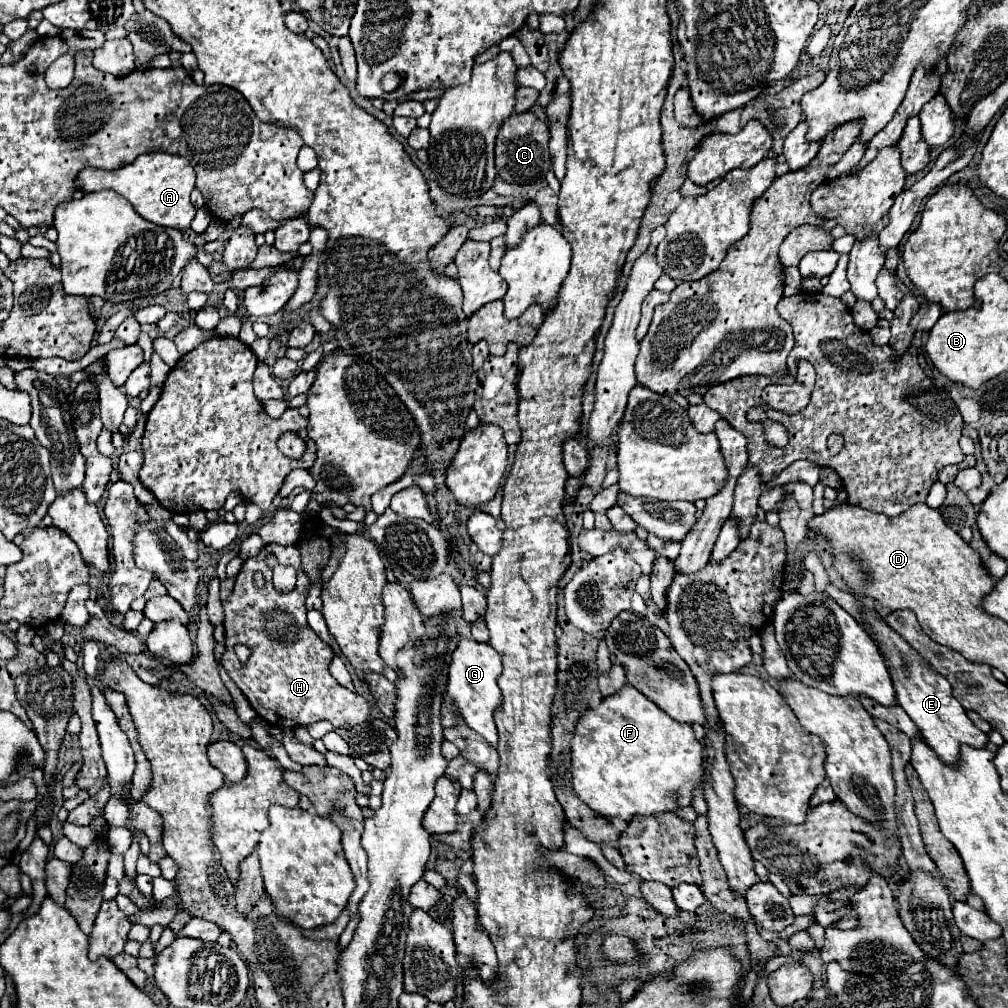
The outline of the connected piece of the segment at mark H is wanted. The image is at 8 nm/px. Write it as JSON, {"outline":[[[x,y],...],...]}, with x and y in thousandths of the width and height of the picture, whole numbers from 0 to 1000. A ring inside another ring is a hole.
{"outline":[[[266,540],[254,554],[246,554],[242,558],[240,565],[234,571],[234,579],[232,579],[230,589],[222,597],[222,609],[224,609],[224,613],[222,613],[224,615],[224,621],[222,621],[224,623],[224,647],[220,651],[220,661],[226,667],[226,671],[230,673],[230,677],[242,687],[242,690],[246,692],[246,696],[254,704],[254,708],[258,712],[262,712],[270,720],[294,722],[294,720],[308,720],[308,718],[317,716],[317,714],[325,714],[333,722],[339,716],[349,716],[351,720],[355,720],[355,718],[359,718],[365,712],[367,700],[365,700],[365,696],[359,690],[355,690],[355,688],[343,685],[341,681],[337,681],[329,673],[329,669],[325,667],[325,661],[327,661],[327,657],[331,653],[331,647],[306,621],[304,601],[302,601],[306,583],[308,583],[308,575],[306,575],[306,569],[298,563],[298,544],[296,542]],[[266,550],[272,550],[276,560],[292,562],[296,565],[296,577],[294,577],[294,583],[290,587],[276,589],[272,585],[272,581],[270,581],[270,563],[264,560],[264,552]],[[254,567],[260,567],[262,583],[254,583],[252,581],[252,569]],[[234,639],[244,639],[244,641],[250,643],[250,651],[246,653],[242,663],[238,663],[238,655],[236,655],[236,651],[232,647]]]}

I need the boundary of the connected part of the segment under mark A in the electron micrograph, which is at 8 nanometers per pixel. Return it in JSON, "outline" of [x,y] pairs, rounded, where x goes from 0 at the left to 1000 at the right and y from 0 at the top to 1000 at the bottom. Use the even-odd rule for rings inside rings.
{"outline":[[[165,151],[141,153],[131,163],[121,165],[117,169],[83,167],[75,177],[75,187],[81,190],[113,188],[121,192],[141,216],[157,224],[185,228],[194,212],[194,206],[188,200],[188,190],[192,188],[192,167],[185,157],[171,155]]]}

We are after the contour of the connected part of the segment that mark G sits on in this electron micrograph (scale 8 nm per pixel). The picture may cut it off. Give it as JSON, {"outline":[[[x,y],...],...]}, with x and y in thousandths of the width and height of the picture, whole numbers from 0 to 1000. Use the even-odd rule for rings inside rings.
{"outline":[[[458,633],[454,643],[448,649],[448,659],[444,669],[444,692],[440,694],[440,702],[446,712],[452,712],[452,706],[448,704],[448,700],[452,700],[454,710],[458,710],[458,714],[488,740],[494,738],[490,704],[492,700],[496,700],[496,692],[498,692],[496,683],[492,679],[496,669],[498,669],[496,649],[486,639]]]}

